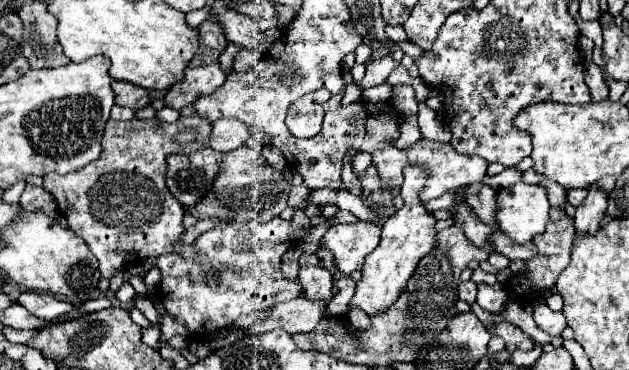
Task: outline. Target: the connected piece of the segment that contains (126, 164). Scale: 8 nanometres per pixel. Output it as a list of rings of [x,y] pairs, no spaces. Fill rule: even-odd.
[[[199,114],[189,118],[181,116],[173,124],[161,122],[159,118],[133,118],[129,122],[107,120],[103,132],[103,154],[97,162],[63,176],[51,172],[43,178],[43,188],[55,198],[59,214],[67,218],[69,228],[73,228],[73,232],[81,236],[97,256],[101,278],[111,280],[117,270],[161,254],[179,254],[191,260],[199,258],[193,244],[181,242],[181,236],[185,234],[185,208],[181,208],[181,204],[171,196],[165,184],[165,168],[169,154],[189,156],[207,148],[211,130],[211,122]],[[185,126],[197,128],[199,140],[189,146],[177,146],[173,142],[173,134]]]

